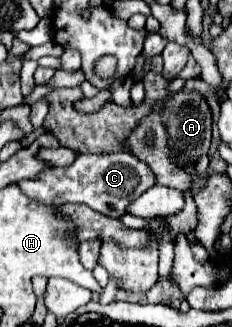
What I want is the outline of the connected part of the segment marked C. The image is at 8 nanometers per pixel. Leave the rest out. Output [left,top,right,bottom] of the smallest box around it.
[18,152,154,218]

